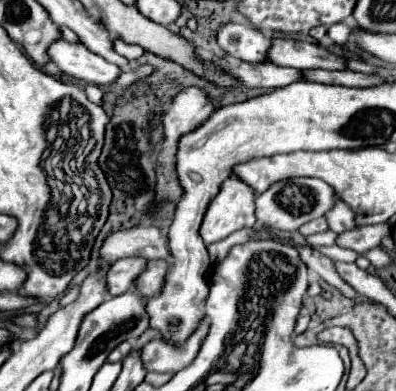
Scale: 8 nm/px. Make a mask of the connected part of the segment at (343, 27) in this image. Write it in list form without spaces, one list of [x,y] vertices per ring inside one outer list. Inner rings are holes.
[[[343,22],[333,24],[333,26],[329,26],[329,30],[327,30],[327,36],[329,36],[335,44],[345,44],[347,38],[349,38],[349,34],[351,34],[351,26],[347,26],[347,24],[343,24]]]

